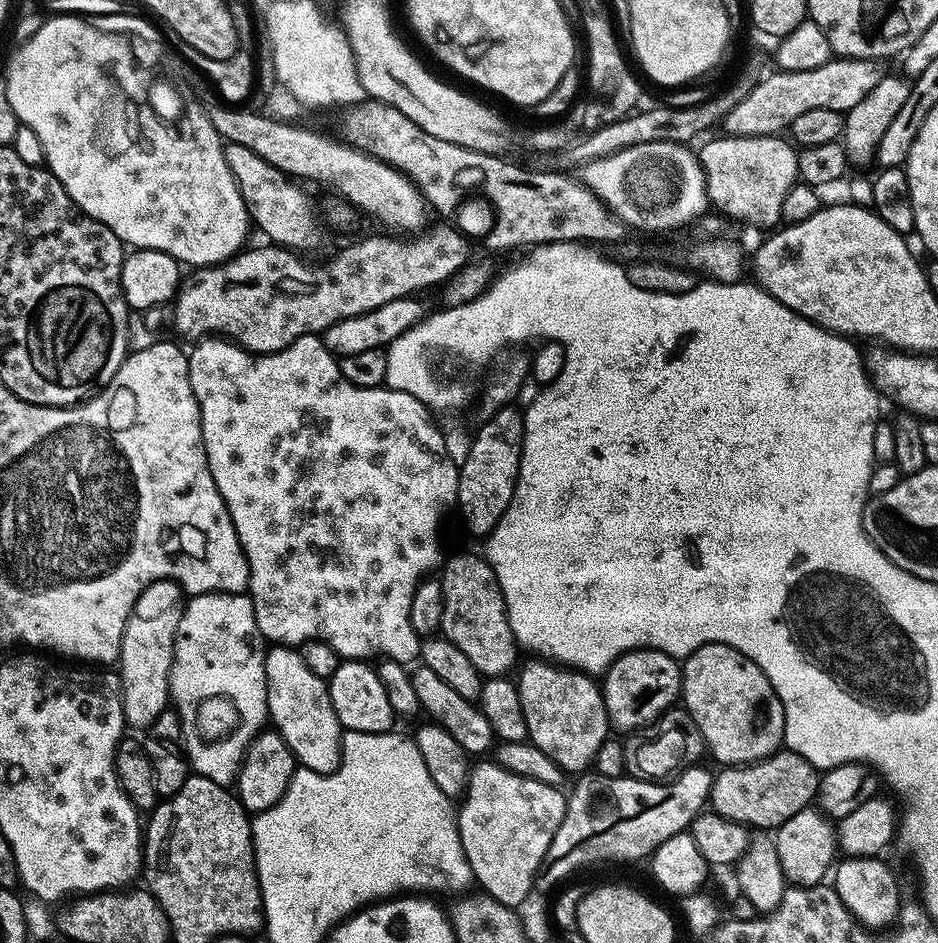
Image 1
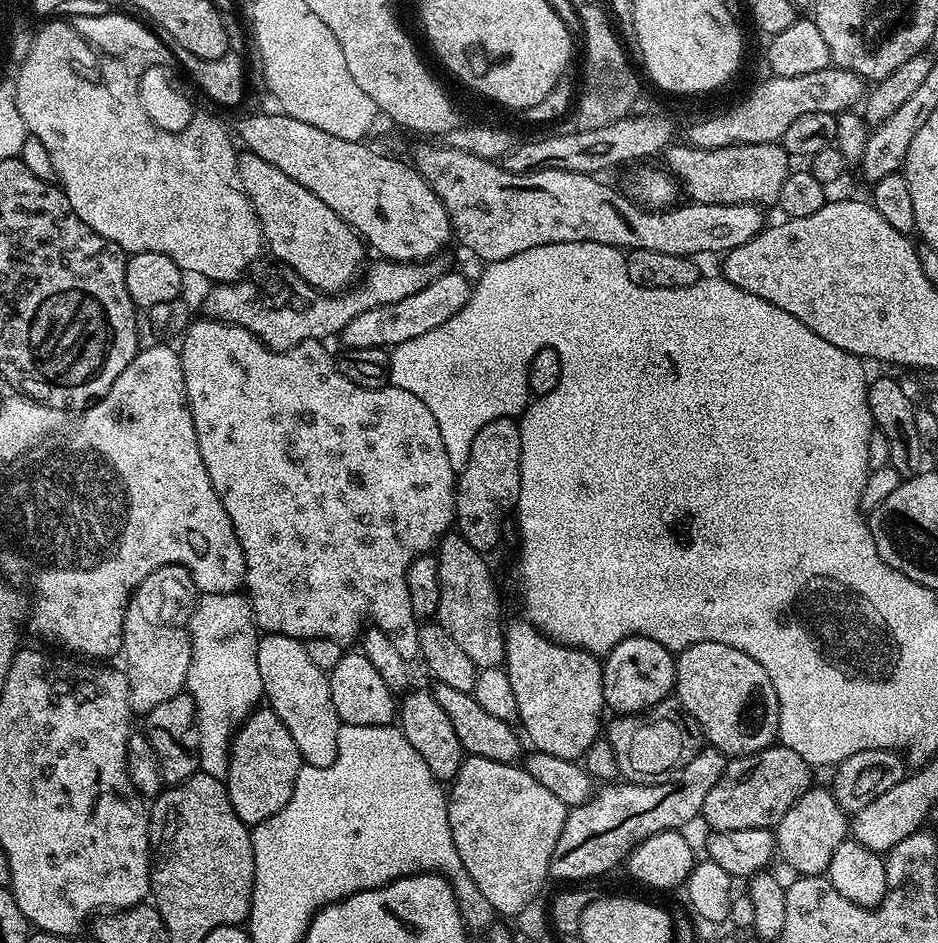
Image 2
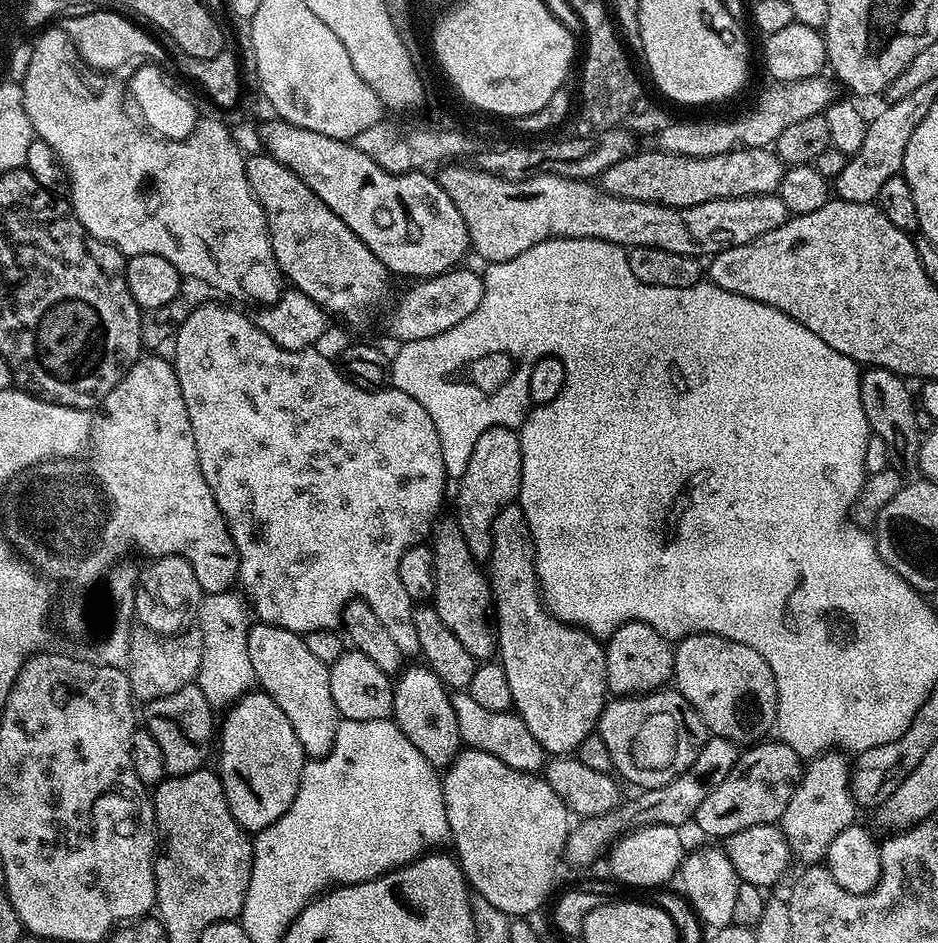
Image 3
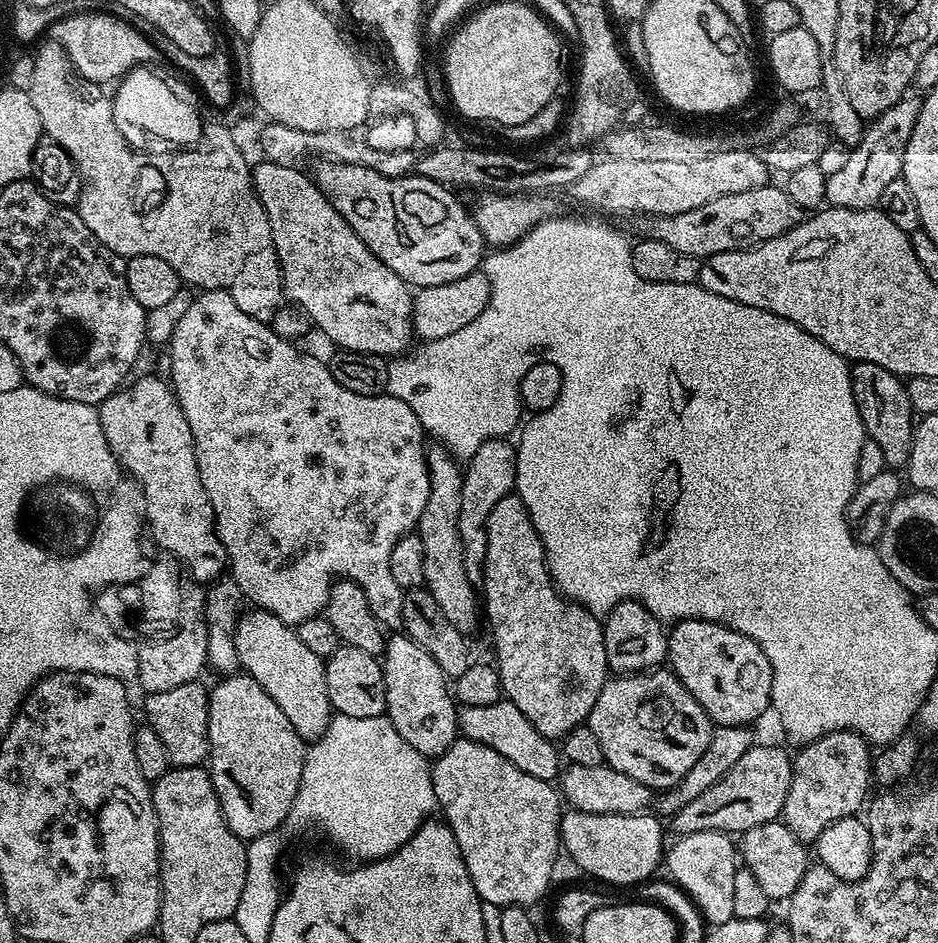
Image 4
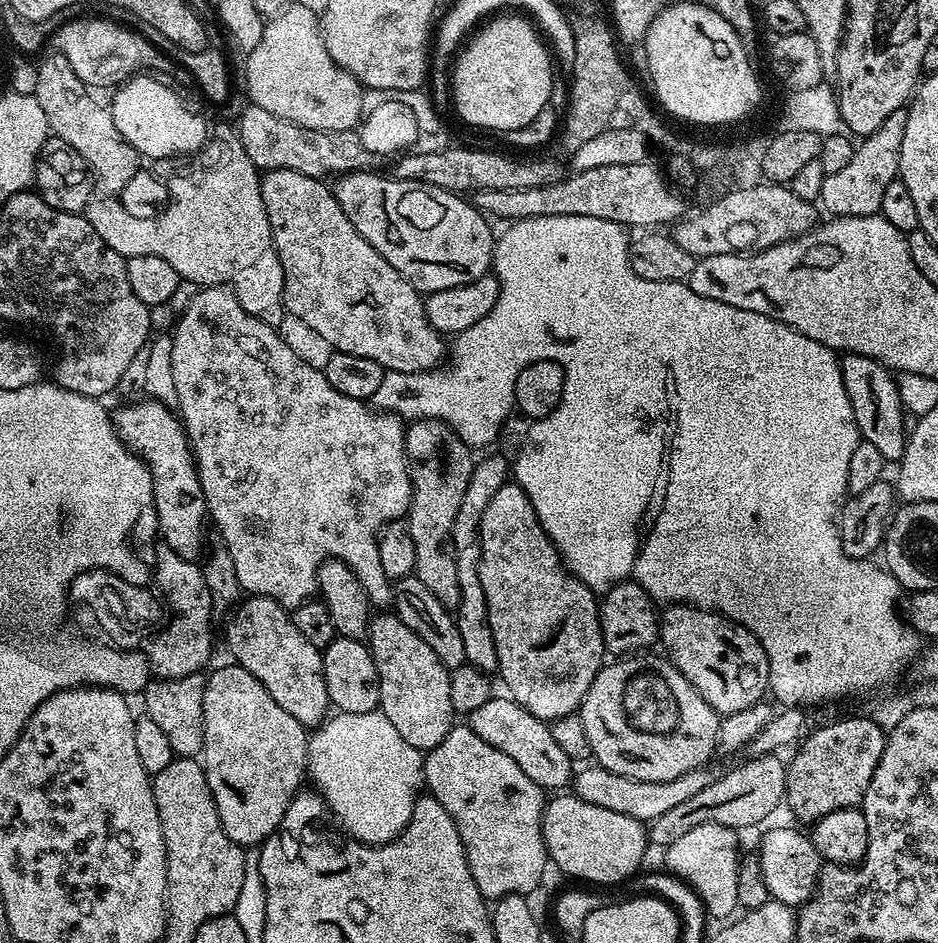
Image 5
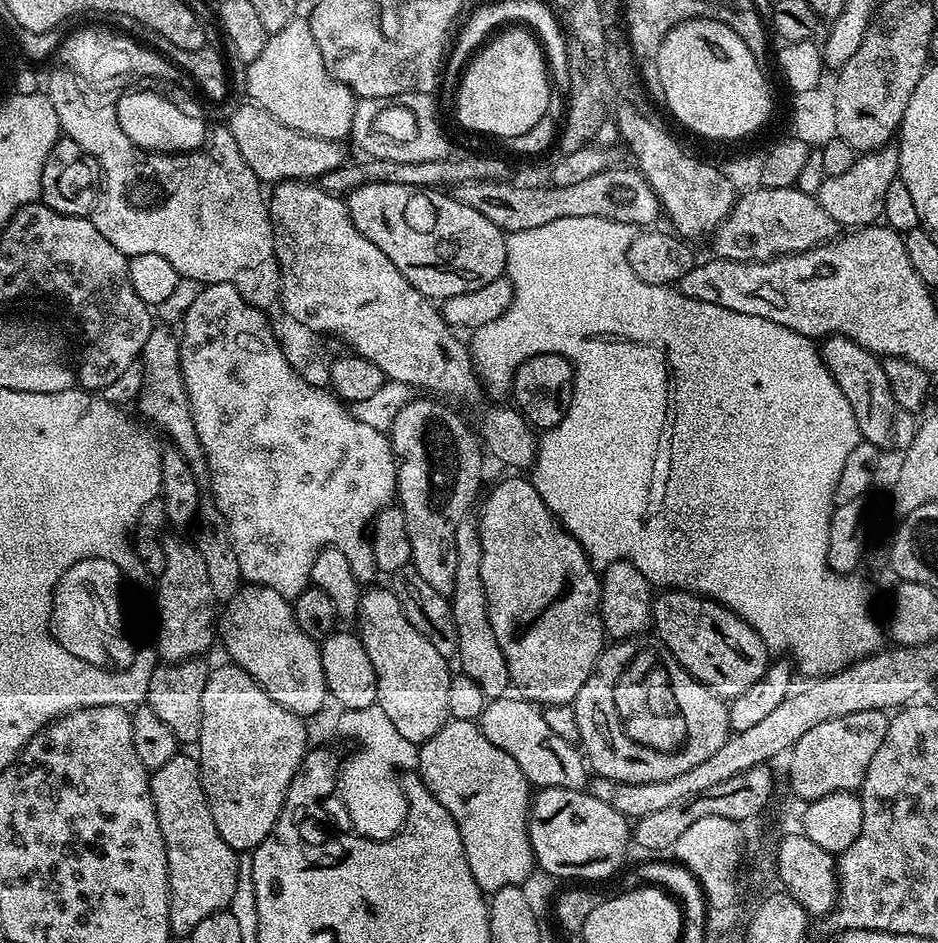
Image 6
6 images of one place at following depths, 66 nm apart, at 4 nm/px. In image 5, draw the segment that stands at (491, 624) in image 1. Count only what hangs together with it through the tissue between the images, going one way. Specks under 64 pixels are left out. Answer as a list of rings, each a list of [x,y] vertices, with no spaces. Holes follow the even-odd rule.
[[[413,420],[407,425],[406,435],[408,470],[412,473],[412,505],[408,507],[406,523],[410,538],[414,538],[414,574],[444,608],[454,610],[460,601],[460,591],[452,531],[454,518],[458,518],[458,506],[462,506],[466,486],[470,486],[474,452],[460,441],[455,427],[444,420]]]

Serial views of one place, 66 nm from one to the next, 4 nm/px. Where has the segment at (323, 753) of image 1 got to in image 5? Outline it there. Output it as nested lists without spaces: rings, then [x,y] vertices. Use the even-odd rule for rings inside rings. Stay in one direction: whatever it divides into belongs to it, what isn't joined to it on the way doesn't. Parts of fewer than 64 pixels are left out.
[[[248,596],[241,599],[231,616],[232,621],[228,624],[231,659],[250,670],[250,674],[254,674],[254,678],[266,686],[270,698],[274,698],[274,702],[278,702],[286,714],[298,718],[305,729],[312,730],[323,724],[330,712],[324,658],[321,649],[310,646],[310,642],[306,642],[306,638],[294,630],[289,609],[272,598]]]

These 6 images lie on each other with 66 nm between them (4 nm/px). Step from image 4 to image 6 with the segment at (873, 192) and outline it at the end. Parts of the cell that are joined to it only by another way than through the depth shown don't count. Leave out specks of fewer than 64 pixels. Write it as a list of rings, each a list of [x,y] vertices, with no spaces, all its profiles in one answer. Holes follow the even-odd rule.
[[[885,146],[875,152],[857,155],[854,166],[846,170],[846,174],[828,176],[815,194],[822,210],[834,218],[837,226],[855,230],[875,225],[883,217],[886,189],[890,182],[898,179],[900,174],[900,150],[896,146]]]

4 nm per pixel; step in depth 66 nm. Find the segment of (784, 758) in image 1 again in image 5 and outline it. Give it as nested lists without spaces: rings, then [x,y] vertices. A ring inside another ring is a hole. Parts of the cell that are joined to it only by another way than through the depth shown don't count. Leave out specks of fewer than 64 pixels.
[[[779,755],[754,756],[745,759],[745,764],[725,771],[706,790],[694,794],[687,802],[673,806],[662,818],[654,818],[647,829],[649,841],[653,845],[667,846],[678,841],[692,827],[703,823],[718,823],[724,827],[742,830],[751,824],[760,824],[776,807],[781,807],[785,799],[784,787],[788,781],[788,769]]]

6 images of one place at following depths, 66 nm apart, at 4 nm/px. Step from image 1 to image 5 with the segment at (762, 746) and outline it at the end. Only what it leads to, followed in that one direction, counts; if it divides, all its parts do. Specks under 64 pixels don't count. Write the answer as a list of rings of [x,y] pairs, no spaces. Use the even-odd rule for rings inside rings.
[[[693,604],[667,605],[659,613],[658,623],[658,644],[664,647],[663,655],[721,717],[761,703],[770,688],[768,659],[750,630]]]

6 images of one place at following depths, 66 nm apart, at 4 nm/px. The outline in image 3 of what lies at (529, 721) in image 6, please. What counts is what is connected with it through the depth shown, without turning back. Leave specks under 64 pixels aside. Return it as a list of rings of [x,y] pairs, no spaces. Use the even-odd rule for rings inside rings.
[[[456,690],[451,693],[452,705],[458,718],[458,734],[460,735],[461,745],[482,750],[486,754],[494,754],[498,762],[506,762],[519,772],[539,773],[546,763],[546,753],[543,746],[526,730],[526,722],[516,715],[515,711],[509,710],[486,710],[470,698],[466,690]]]

